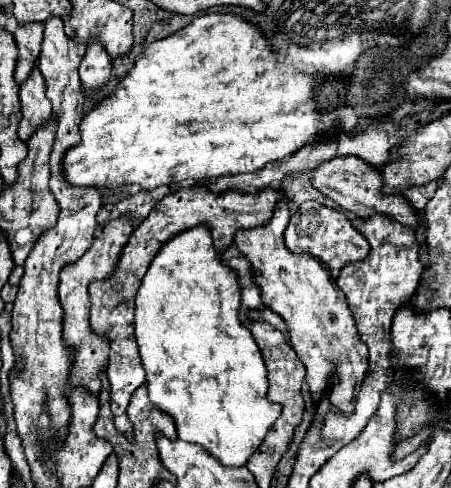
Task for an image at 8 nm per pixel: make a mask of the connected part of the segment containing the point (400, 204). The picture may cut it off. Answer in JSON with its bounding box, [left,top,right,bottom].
[310,155,418,229]

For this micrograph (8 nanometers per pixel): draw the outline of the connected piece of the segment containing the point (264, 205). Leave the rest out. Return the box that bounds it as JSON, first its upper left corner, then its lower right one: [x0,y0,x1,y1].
[90,183,284,439]

